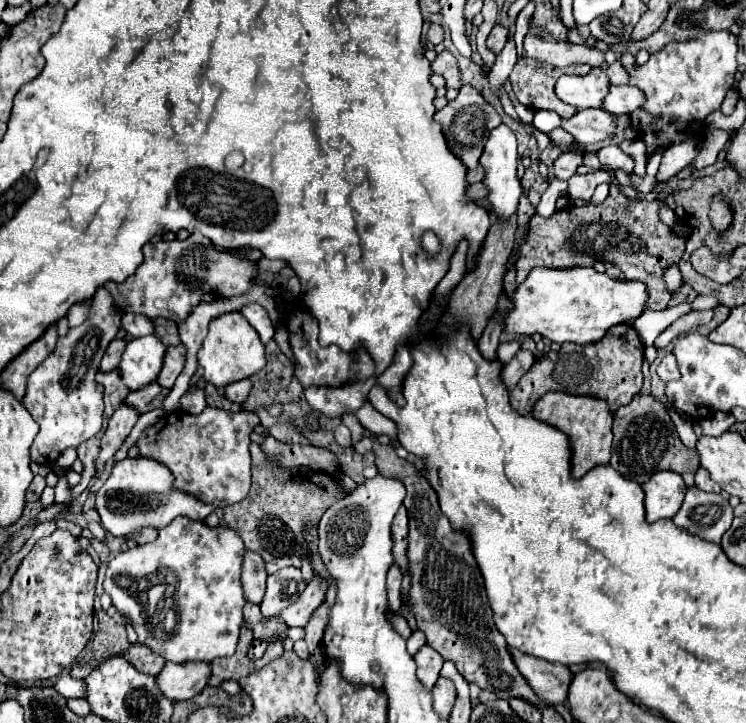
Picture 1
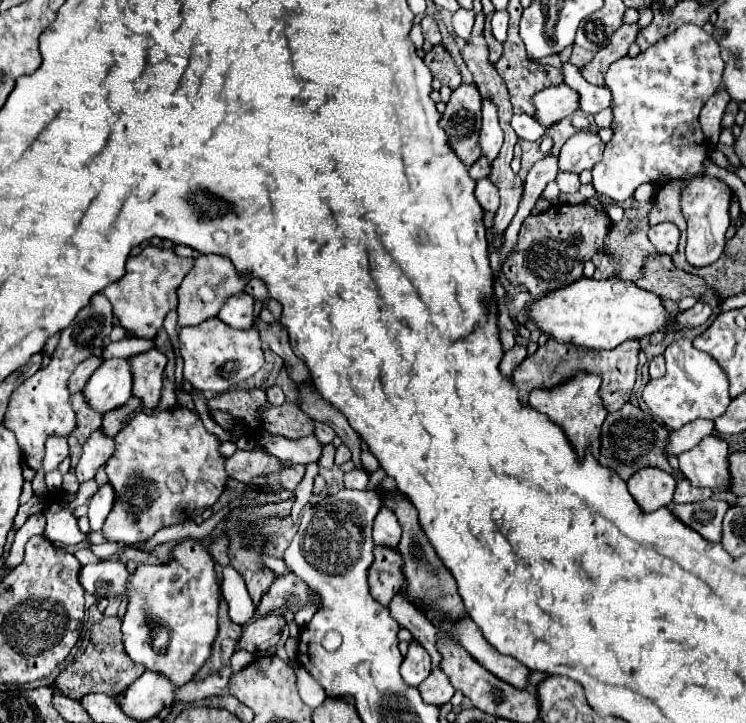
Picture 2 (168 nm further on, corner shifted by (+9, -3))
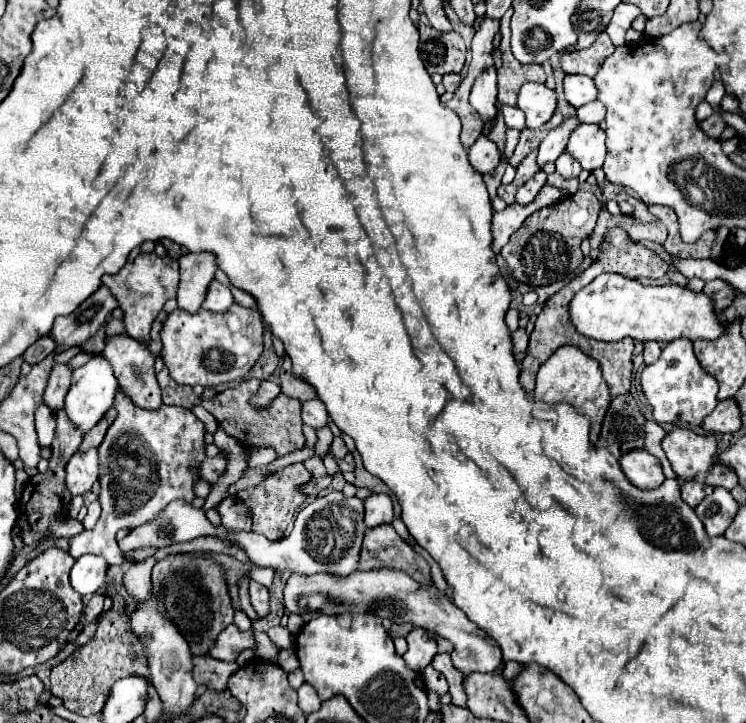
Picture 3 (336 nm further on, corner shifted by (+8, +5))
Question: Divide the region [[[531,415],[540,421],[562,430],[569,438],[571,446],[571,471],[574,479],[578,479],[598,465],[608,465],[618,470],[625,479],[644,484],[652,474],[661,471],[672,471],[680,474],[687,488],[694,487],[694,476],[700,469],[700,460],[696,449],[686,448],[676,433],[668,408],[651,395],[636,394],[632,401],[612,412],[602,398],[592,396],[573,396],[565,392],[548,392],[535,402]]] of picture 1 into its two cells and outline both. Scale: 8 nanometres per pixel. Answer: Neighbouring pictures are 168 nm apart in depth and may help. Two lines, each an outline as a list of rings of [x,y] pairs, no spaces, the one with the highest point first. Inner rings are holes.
[[[548,392],[535,402],[531,415],[562,430],[571,446],[571,471],[578,479],[598,465],[608,465],[613,441],[613,412],[602,398],[573,396],[565,392]]]
[[[636,394],[632,401],[613,412],[613,441],[611,466],[625,479],[644,484],[652,474],[672,471],[680,474],[687,488],[694,487],[694,476],[700,469],[696,449],[686,448],[676,433],[668,408],[651,395]]]

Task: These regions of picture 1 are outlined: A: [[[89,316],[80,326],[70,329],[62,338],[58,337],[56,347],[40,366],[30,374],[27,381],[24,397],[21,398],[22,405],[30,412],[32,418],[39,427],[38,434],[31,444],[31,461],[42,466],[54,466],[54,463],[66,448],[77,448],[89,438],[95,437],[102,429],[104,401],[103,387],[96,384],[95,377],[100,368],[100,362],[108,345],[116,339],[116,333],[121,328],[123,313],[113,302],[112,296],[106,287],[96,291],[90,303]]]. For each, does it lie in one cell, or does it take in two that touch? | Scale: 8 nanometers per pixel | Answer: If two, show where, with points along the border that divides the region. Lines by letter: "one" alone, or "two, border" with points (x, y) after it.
A: one

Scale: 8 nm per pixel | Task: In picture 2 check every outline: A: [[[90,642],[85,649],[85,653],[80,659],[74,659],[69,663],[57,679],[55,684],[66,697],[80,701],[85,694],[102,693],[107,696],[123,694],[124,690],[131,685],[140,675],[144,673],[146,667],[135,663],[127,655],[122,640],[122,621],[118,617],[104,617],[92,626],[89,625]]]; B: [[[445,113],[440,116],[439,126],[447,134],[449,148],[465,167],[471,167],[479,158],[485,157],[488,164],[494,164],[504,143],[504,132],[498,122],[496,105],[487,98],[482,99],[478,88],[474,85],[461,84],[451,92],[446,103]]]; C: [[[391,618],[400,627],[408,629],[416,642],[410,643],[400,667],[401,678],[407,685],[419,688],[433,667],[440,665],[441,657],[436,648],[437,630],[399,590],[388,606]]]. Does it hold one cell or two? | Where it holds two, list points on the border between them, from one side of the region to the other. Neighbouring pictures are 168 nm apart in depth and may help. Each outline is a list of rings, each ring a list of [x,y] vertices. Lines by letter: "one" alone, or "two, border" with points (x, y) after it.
A: one
B: two, border (482, 99), (481, 126), (478, 130), (477, 140), (479, 152), (482, 155)
C: two, border (416, 642), (426, 651), (433, 666)

